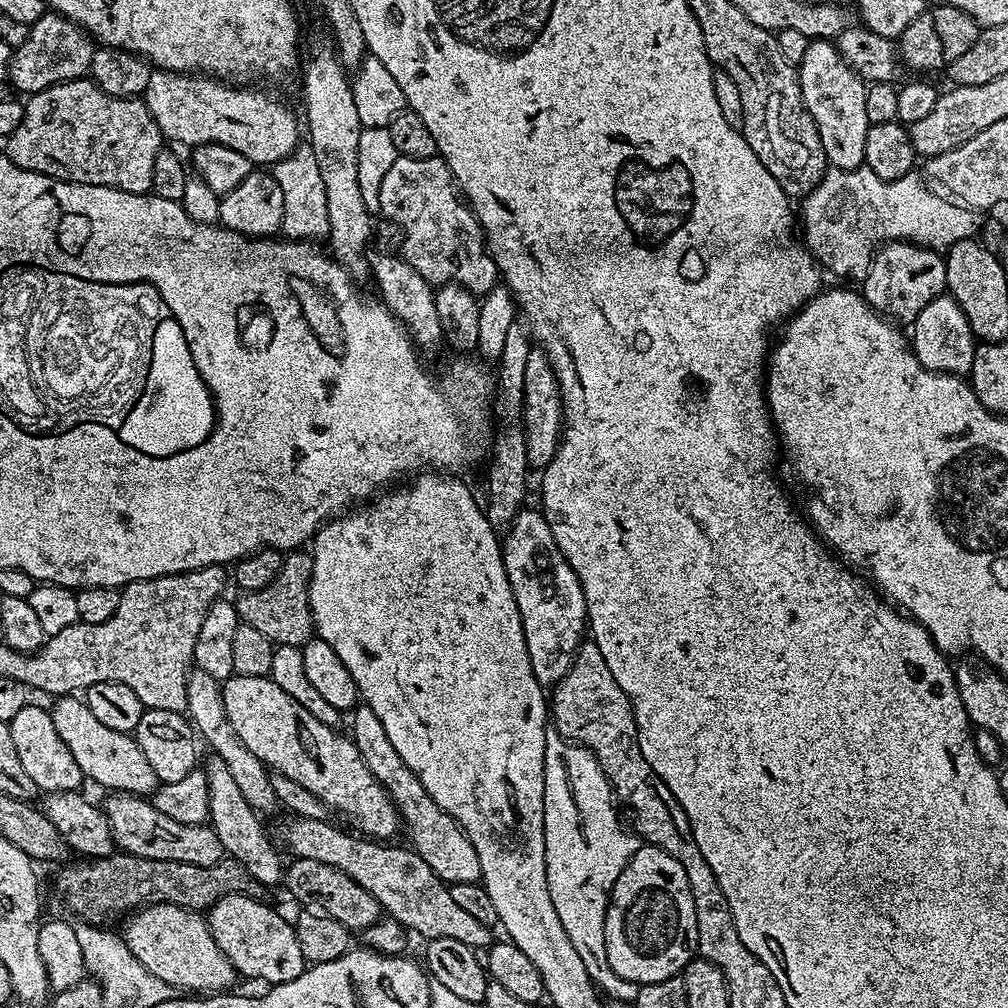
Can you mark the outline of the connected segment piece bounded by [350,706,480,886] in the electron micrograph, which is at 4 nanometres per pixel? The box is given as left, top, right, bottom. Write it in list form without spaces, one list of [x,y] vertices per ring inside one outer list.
[[[360,706],[351,716],[350,735],[356,741],[358,754],[362,754],[370,774],[374,774],[374,778],[387,790],[388,796],[394,802],[406,832],[408,828],[408,836],[412,839],[410,844],[414,851],[445,884],[451,886],[462,882],[477,883],[480,880],[480,863],[470,838],[460,829],[455,818],[446,814],[446,810],[442,810],[442,806],[438,806],[438,802],[434,802],[434,798],[426,794],[426,786],[418,782],[414,770],[410,770],[410,766],[406,766],[406,762],[398,758],[398,750],[390,746],[390,738],[386,738],[386,730],[382,730],[378,714],[374,714],[374,710],[366,706]]]

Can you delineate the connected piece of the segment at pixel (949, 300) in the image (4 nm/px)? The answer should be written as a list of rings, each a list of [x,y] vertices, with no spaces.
[[[950,295],[936,296],[911,321],[910,343],[912,353],[922,362],[924,368],[935,372],[948,372],[951,376],[967,377],[974,366],[977,338],[972,333],[966,314],[962,314],[962,306]]]

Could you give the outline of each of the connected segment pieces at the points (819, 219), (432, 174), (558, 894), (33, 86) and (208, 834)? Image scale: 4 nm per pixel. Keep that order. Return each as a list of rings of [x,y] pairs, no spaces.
[[[867,166],[854,170],[829,167],[815,190],[802,200],[802,240],[808,251],[825,269],[832,268],[834,275],[841,276],[844,279],[841,281],[863,282],[874,253],[885,242],[911,242],[947,250],[959,240],[975,237],[977,213],[943,195],[935,196],[933,189],[917,176],[909,174],[897,180],[883,180]]]
[[[397,155],[394,166],[390,166],[386,178],[382,178],[378,202],[379,215],[402,226],[402,255],[428,284],[460,284],[483,298],[498,282],[496,262],[488,250],[484,230],[462,199],[456,179],[443,160]]]
[[[549,730],[544,751],[544,841],[550,902],[558,910],[558,922],[562,922],[566,938],[578,950],[586,974],[604,994],[617,981],[606,958],[608,899],[618,874],[626,870],[626,862],[638,847],[637,837],[622,820],[620,825],[619,819],[612,786],[595,754]]]
[[[48,10],[42,18],[38,18],[36,24],[29,27],[26,42],[14,49],[7,79],[15,91],[17,88],[23,94],[41,92],[62,82],[82,80],[89,75],[93,51],[94,41],[84,29],[67,16]]]
[[[118,792],[109,797],[102,804],[102,811],[119,851],[127,852],[130,856],[186,862],[194,866],[214,866],[219,860],[225,859],[222,842],[218,842],[218,834],[207,823],[174,822],[174,818],[166,818],[166,814],[162,814],[162,810],[158,810],[151,799],[143,796]]]

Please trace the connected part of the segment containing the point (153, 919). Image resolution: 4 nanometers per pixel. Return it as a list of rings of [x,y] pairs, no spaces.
[[[150,904],[135,909],[125,920],[122,935],[126,946],[154,978],[162,978],[177,990],[185,988],[188,994],[220,994],[238,980],[236,968],[218,950],[201,913],[173,904]]]

